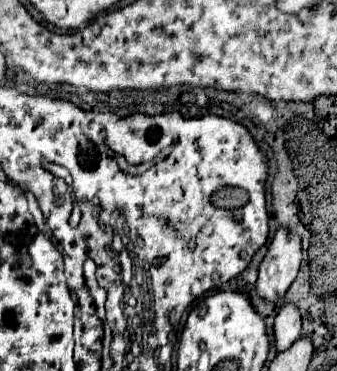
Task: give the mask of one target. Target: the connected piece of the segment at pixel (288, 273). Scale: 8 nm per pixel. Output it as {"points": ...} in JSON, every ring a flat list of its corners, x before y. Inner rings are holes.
{"points":[[279,227,265,259,259,265,257,295,265,301,279,301,297,277,301,265,301,239]]}

